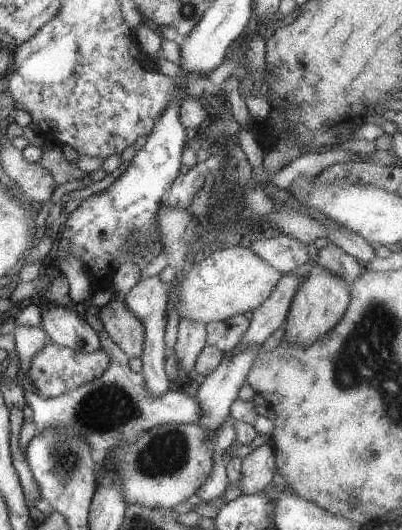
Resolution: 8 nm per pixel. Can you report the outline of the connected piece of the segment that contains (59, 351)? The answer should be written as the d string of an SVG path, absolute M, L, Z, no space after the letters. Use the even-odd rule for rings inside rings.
M49 339L47 344L31 357L28 378L24 380L30 381L30 387L40 397L50 399L90 383L101 376L110 364L109 355L103 349L92 353L78 353Z

